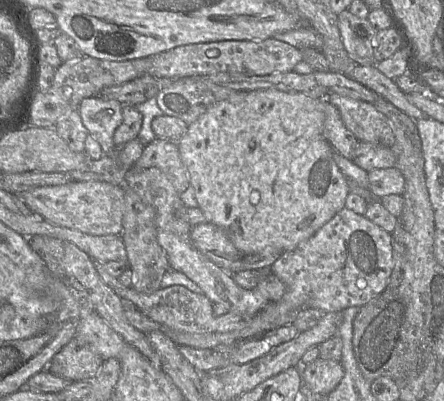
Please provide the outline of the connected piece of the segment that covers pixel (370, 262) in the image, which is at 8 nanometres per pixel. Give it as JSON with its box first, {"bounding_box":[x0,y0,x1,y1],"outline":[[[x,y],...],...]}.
{"bounding_box":[125,207,392,349],"outline":[[[344,207],[310,238],[276,259],[271,266],[271,273],[284,283],[285,293],[280,300],[268,303],[243,328],[227,333],[188,333],[151,320],[132,303],[125,306],[125,317],[144,334],[160,331],[177,346],[196,349],[230,346],[278,328],[277,320],[288,313],[305,309],[318,309],[322,313],[342,312],[352,306],[361,307],[384,291],[392,268],[391,235],[363,215]]]}

